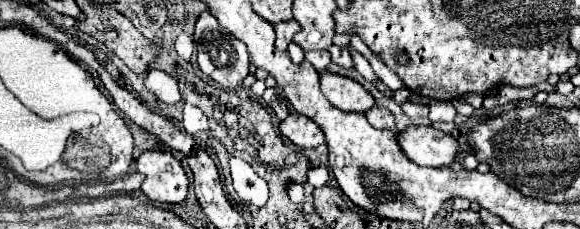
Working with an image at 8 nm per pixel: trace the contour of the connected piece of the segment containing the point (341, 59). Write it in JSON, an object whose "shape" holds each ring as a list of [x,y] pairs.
{"shape":[[[331,46],[331,48],[329,48],[329,52],[331,52],[331,60],[333,60],[335,64],[339,64],[341,68],[355,70],[355,66],[353,66],[353,58],[351,58],[351,54],[349,54],[349,50],[347,50],[347,48]]]}

